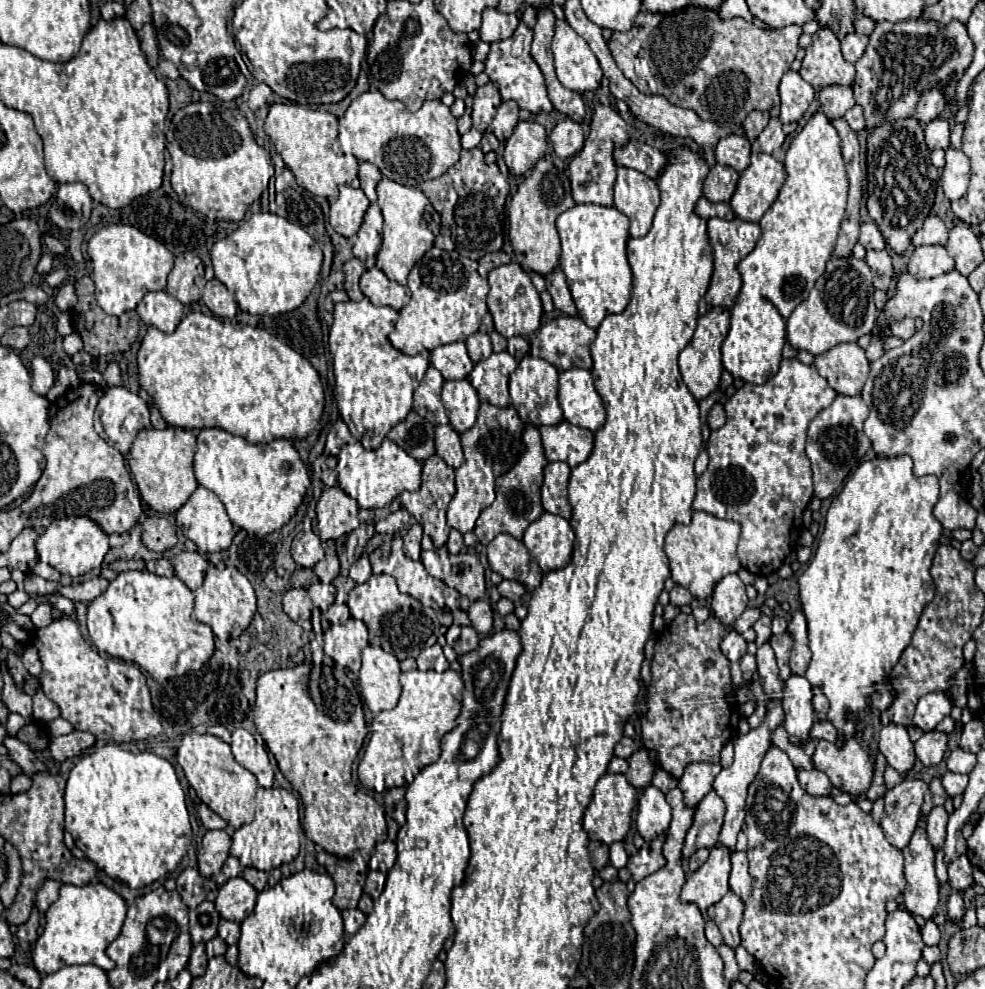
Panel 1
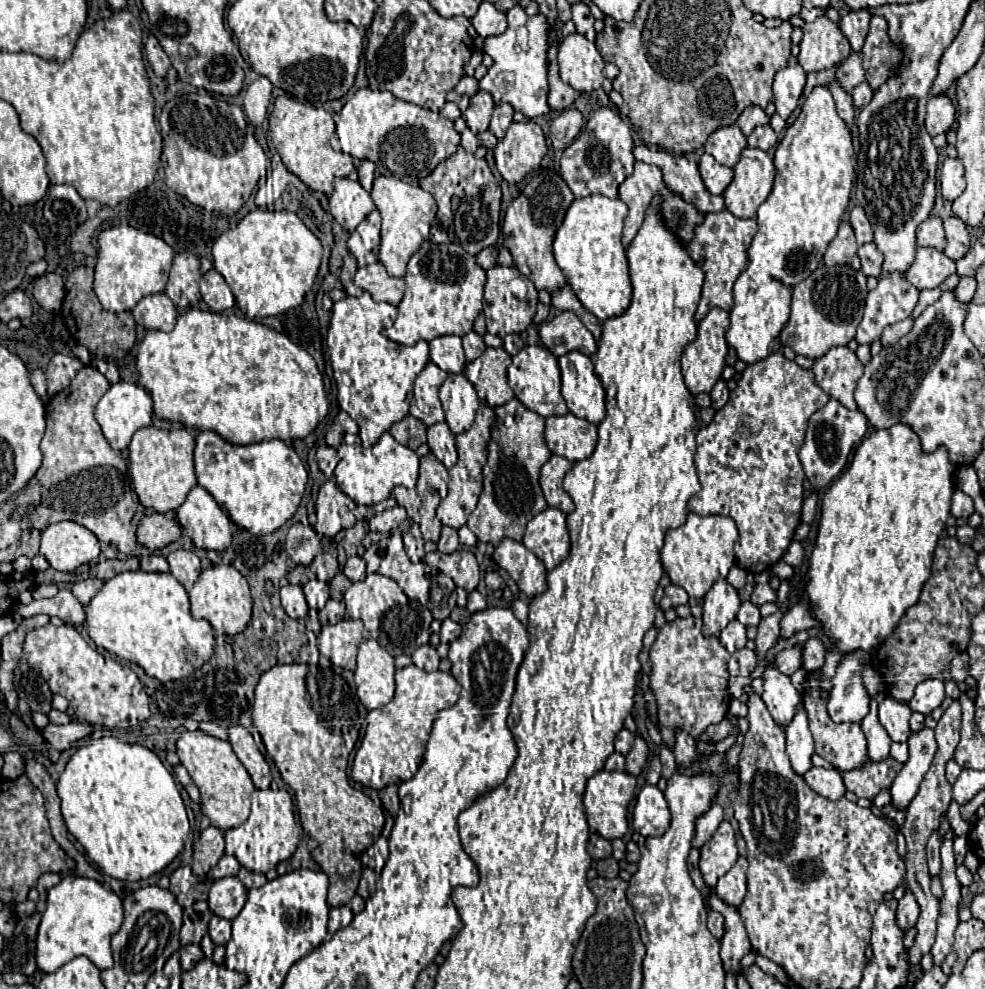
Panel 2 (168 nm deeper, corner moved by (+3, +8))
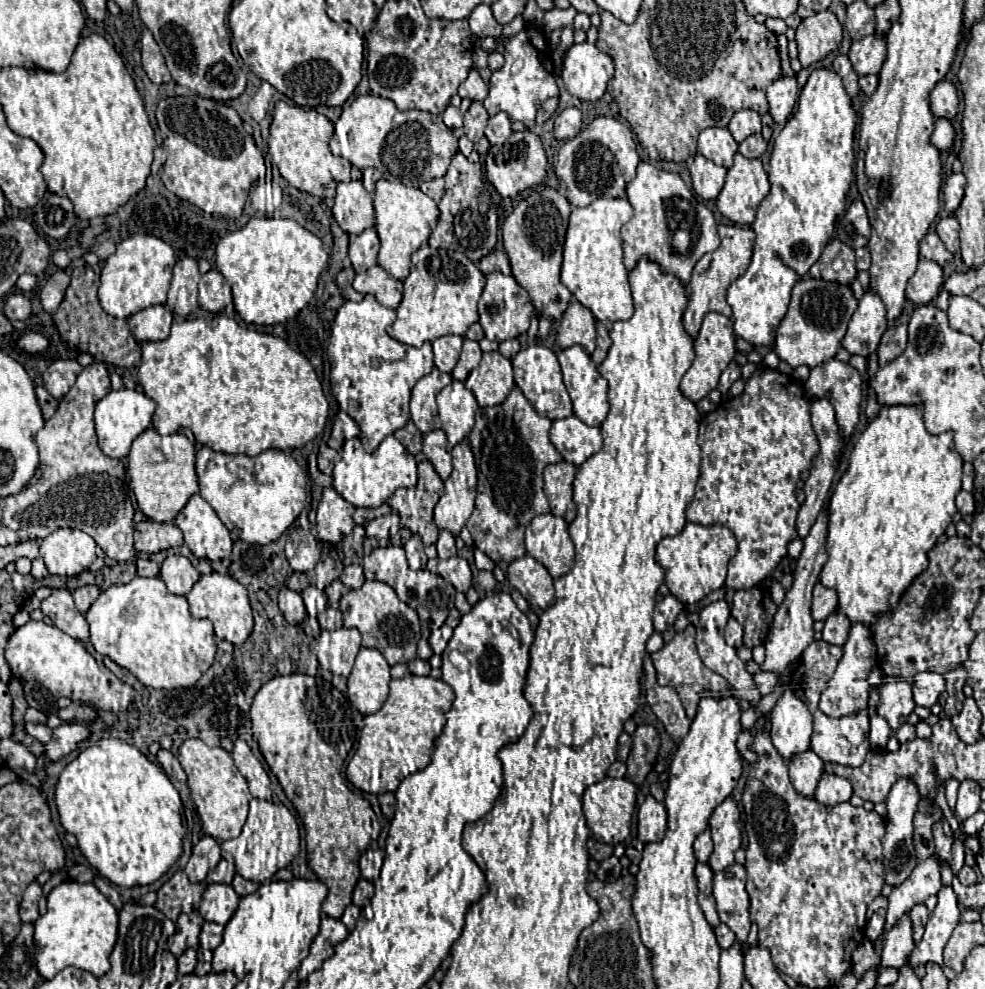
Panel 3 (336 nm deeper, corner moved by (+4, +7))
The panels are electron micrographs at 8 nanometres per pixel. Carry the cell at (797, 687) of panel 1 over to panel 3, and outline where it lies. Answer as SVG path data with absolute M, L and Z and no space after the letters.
M802 752L790 760L790 782L800 796L814 798L814 788L824 772L824 762L812 752Z

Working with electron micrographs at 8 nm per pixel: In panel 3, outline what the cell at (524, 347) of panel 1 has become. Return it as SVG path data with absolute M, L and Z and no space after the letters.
M514 338L514 340L506 340L506 342L500 342L500 354L504 354L506 358L514 358L516 354L518 354L518 350L520 350L520 344L518 344L518 340Z

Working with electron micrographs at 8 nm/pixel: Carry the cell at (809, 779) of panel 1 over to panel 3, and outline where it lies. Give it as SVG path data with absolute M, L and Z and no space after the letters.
M822 774L814 798L820 804L836 806L836 804L848 802L850 796L852 796L852 784L846 778L840 778L834 774Z

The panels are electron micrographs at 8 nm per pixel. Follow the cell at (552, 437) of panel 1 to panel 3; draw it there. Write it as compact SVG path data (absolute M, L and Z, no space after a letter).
M576 416L554 420L550 428L550 440L562 458L576 466L580 466L602 448L600 428L588 426Z

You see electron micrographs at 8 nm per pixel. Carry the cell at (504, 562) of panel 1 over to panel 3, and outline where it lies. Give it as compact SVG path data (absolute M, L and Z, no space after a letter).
M522 556L508 566L508 582L534 606L546 610L554 604L554 580L532 556Z

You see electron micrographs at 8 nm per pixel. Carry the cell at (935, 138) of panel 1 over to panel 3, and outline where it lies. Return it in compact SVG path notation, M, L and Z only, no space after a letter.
M942 80L930 92L930 108L936 118L954 118L958 110L958 90L952 82Z

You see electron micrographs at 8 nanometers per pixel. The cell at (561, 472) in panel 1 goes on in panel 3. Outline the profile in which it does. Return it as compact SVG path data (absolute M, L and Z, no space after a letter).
M568 462L550 464L544 470L544 494L550 502L552 514L562 516L568 524L576 518L576 506L572 500L572 482L576 466Z

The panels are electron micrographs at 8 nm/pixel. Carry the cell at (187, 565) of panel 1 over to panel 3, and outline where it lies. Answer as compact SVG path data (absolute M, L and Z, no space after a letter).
M170 554L160 566L160 580L172 594L178 596L188 594L198 578L200 578L198 570L182 554Z

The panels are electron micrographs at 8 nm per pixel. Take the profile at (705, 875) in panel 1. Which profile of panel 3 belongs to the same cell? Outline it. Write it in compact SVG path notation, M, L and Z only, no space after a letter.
M728 796L710 816L710 832L714 840L714 852L708 860L714 872L720 872L734 864L734 852L742 846L740 810L732 796Z

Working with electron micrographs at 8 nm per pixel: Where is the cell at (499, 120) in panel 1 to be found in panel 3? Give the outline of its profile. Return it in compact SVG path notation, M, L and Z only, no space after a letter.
M498 112L496 116L492 116L488 120L488 126L486 126L486 138L488 142L494 146L494 144L504 144L512 134L512 128L510 128L510 118L504 114L504 112Z

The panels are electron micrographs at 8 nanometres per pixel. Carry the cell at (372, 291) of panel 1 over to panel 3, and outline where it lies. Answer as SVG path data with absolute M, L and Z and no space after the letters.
M372 266L364 274L358 274L354 278L354 290L376 296L376 300L388 308L398 308L402 300L402 282L388 276L380 266Z

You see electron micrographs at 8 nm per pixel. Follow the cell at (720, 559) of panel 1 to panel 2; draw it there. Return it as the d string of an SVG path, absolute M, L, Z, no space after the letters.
M689 513L685 525L669 529L665 533L665 545L661 551L661 563L667 571L671 583L683 587L691 599L703 599L711 585L727 577L729 569L735 565L733 545L737 541L737 527L733 519L723 515L697 515Z

